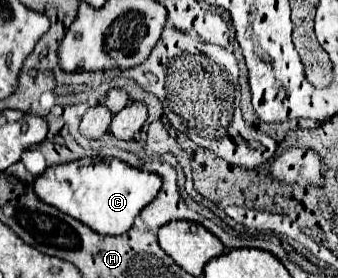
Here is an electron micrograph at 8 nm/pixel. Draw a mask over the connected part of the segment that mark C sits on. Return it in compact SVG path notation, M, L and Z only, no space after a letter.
M80 158L66 164L48 166L34 180L36 196L58 210L78 218L98 234L124 234L134 218L160 190L162 178L128 166L118 158Z

